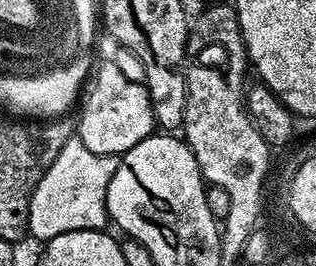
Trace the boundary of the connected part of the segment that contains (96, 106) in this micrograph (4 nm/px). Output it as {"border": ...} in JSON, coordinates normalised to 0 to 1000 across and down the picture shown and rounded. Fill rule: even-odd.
{"border":[[[342,229],[320,237],[297,271],[301,316],[291,320],[288,346],[282,327],[247,406],[244,515],[269,545],[269,560],[285,560],[294,575],[383,590],[399,568],[421,560],[421,545],[459,530],[459,515],[472,515],[494,489],[478,357],[456,316],[402,293],[377,244]]]}

